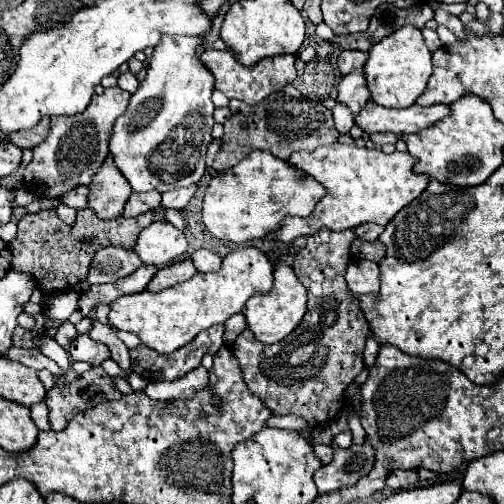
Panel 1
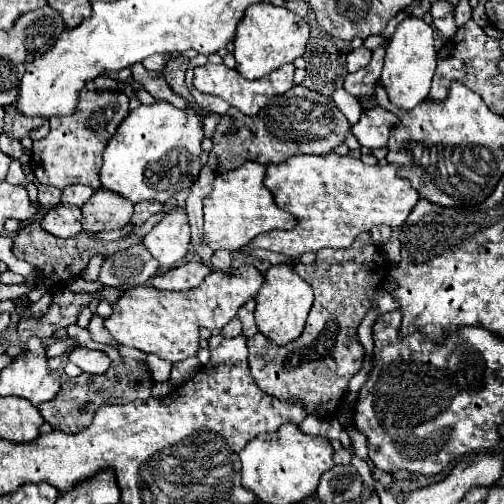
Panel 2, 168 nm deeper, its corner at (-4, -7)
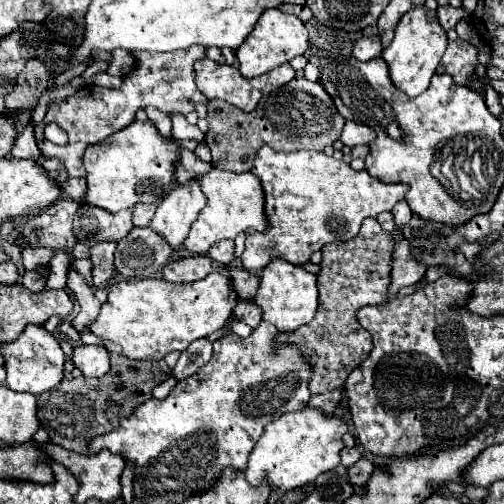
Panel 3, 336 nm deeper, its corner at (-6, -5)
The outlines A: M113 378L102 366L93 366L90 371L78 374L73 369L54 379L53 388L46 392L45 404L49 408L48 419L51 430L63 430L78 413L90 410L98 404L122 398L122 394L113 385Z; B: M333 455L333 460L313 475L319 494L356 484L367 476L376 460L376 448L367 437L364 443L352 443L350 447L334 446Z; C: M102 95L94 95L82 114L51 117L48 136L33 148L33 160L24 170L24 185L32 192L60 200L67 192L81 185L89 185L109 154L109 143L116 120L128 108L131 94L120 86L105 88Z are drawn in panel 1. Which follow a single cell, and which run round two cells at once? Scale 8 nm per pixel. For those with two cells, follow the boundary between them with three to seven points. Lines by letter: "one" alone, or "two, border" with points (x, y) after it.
A: one
B: one
C: one

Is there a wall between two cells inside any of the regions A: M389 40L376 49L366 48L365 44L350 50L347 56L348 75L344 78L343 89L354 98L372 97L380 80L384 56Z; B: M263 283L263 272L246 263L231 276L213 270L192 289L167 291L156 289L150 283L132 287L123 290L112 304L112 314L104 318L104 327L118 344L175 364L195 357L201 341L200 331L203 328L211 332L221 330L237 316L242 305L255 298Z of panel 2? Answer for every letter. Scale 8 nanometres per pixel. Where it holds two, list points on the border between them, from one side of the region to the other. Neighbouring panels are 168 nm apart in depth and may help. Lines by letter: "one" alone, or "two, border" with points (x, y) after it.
A: two, border (372, 50), (370, 59), (365, 66), (354, 72), (349, 72)
B: one

